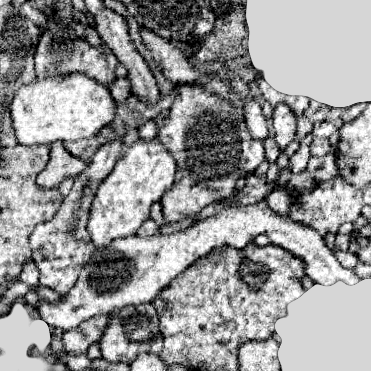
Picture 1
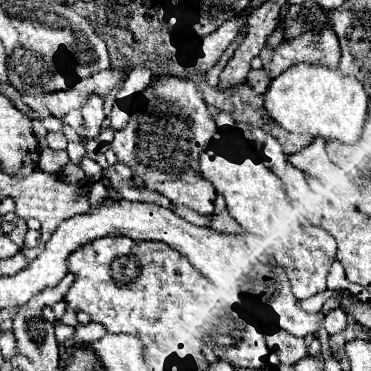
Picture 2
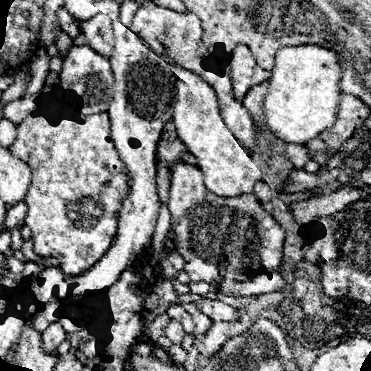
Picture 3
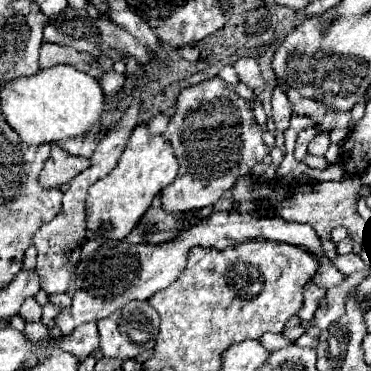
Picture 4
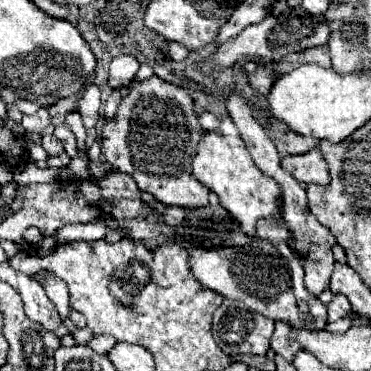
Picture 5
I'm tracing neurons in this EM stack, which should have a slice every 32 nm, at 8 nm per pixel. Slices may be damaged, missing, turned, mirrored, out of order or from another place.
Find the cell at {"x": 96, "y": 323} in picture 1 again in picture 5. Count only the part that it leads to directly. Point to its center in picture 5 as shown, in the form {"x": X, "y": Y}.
{"x": 284, "y": 347}

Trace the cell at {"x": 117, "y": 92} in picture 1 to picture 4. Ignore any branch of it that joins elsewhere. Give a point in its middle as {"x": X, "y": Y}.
{"x": 111, "y": 83}

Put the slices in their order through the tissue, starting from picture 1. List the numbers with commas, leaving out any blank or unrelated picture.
1, 2, 3, 4, 5

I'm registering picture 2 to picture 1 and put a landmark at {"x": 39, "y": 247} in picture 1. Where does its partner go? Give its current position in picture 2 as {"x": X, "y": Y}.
{"x": 326, "y": 253}

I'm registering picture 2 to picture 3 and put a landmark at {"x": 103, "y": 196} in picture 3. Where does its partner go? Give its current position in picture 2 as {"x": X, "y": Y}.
{"x": 149, "y": 262}

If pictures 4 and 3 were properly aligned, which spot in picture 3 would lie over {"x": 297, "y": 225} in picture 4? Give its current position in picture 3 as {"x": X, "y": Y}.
{"x": 112, "y": 278}

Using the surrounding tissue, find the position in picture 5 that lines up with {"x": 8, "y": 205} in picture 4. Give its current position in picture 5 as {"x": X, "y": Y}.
{"x": 362, "y": 205}

